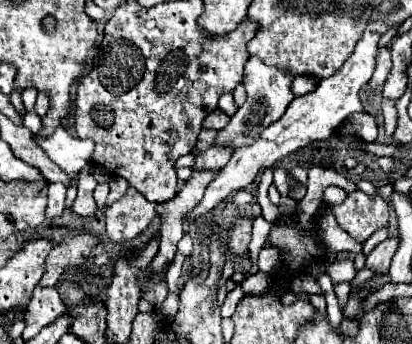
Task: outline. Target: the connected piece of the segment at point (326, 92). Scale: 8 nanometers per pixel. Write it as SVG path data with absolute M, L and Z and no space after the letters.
M366 31L366 35L362 35L362 39L356 43L354 47L354 55L350 55L350 59L344 63L342 69L338 69L332 77L322 79L318 83L318 87L302 97L296 97L286 113L272 123L270 127L266 127L260 135L260 139L252 145L246 147L238 147L238 151L232 153L232 159L228 161L228 165L224 169L220 169L220 173L216 175L216 179L206 187L204 199L190 211L192 217L200 217L206 215L208 211L212 211L220 201L224 201L230 193L240 191L248 185L252 185L256 181L256 175L262 173L264 169L272 169L276 161L280 161L282 157L300 151L316 141L326 141L332 137L332 133L338 129L338 125L352 113L362 113L364 107L358 99L358 91L362 85L366 85L372 79L374 67L376 67L376 53L378 53L378 41L380 35L374 35L370 31Z

